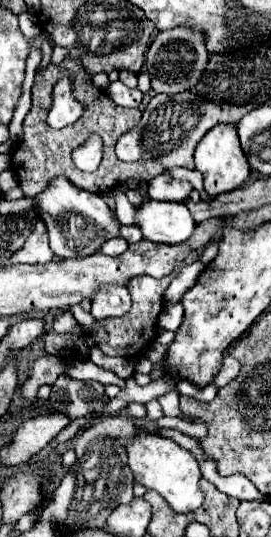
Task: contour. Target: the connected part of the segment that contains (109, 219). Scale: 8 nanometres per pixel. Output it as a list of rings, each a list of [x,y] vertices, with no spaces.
[[[63,175],[53,179],[45,187],[45,191],[35,195],[33,209],[39,211],[39,215],[43,215],[43,223],[49,233],[51,251],[63,259],[65,257],[83,259],[87,255],[93,255],[103,245],[103,241],[111,237],[119,237],[121,225],[105,204],[103,197],[71,185],[71,181],[65,179]]]

